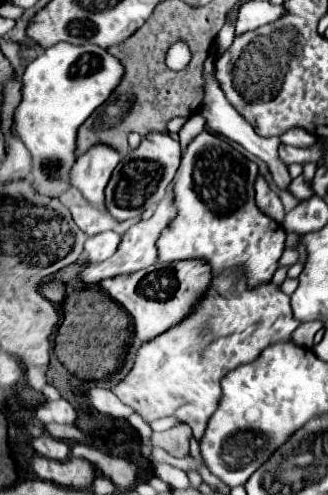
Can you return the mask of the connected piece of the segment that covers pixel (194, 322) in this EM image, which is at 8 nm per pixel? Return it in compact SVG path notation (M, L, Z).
M225 271L223 275L213 277L209 293L181 325L175 325L163 335L141 345L133 369L117 387L113 387L113 391L147 423L175 415L177 419L191 425L195 439L201 441L201 437L205 435L205 425L209 423L209 417L217 411L217 405L221 401L221 379L225 377L225 373L233 371L237 365L255 361L257 353L261 353L269 345L293 341L293 331L299 325L301 323L291 313L289 297L281 293L279 287L267 283L251 291L245 287L245 279L241 275L237 275L235 271Z

